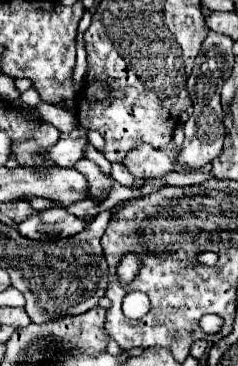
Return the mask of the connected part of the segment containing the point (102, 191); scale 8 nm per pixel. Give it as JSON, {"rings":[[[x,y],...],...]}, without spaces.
{"rings":[[[81,158],[81,160],[75,164],[75,168],[77,168],[77,170],[87,178],[87,182],[89,182],[89,200],[93,200],[95,204],[97,204],[97,202],[103,202],[103,200],[109,196],[111,188],[113,188],[113,178],[107,176],[107,174],[103,174],[95,162],[85,160],[85,158]]]}

